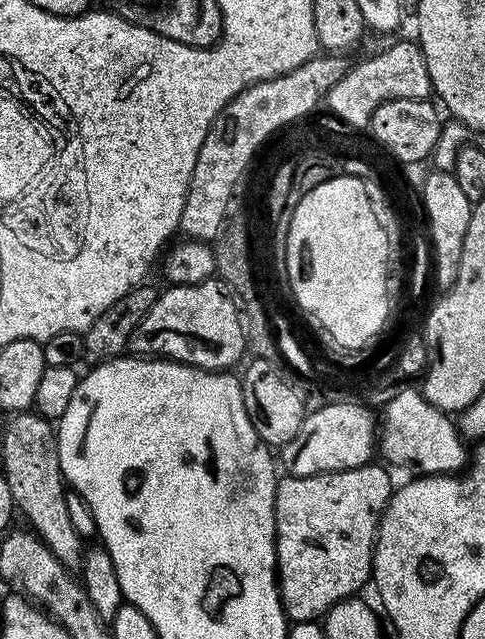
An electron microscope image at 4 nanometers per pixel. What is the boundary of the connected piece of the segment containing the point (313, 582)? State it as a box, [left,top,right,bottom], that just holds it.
[275,461,394,623]

